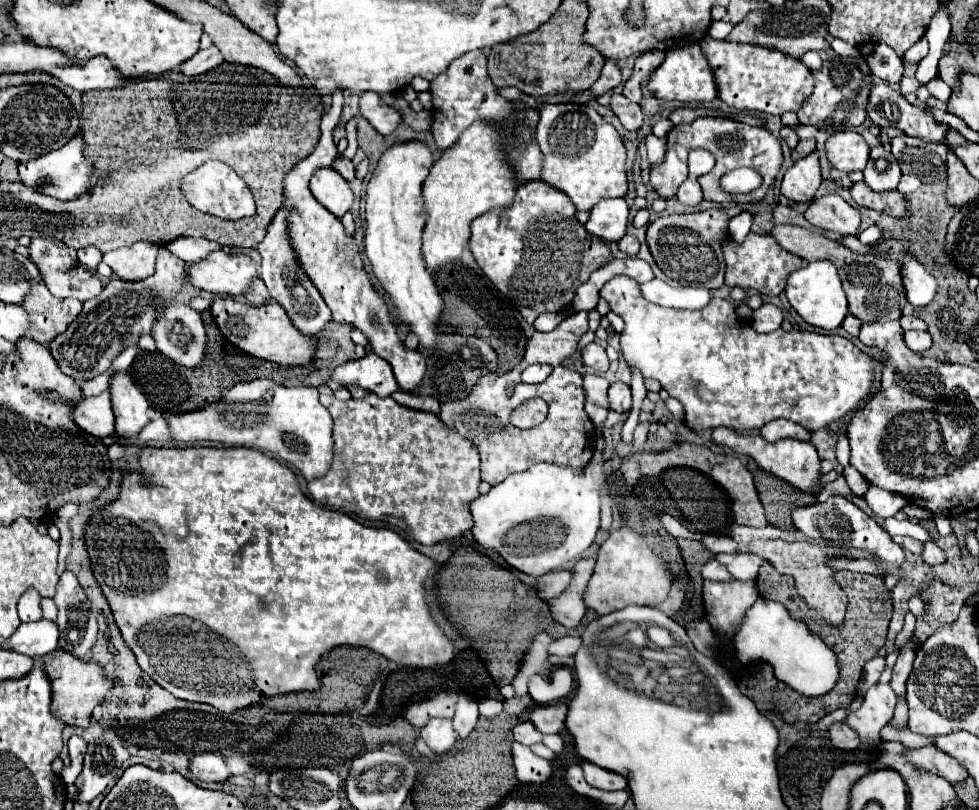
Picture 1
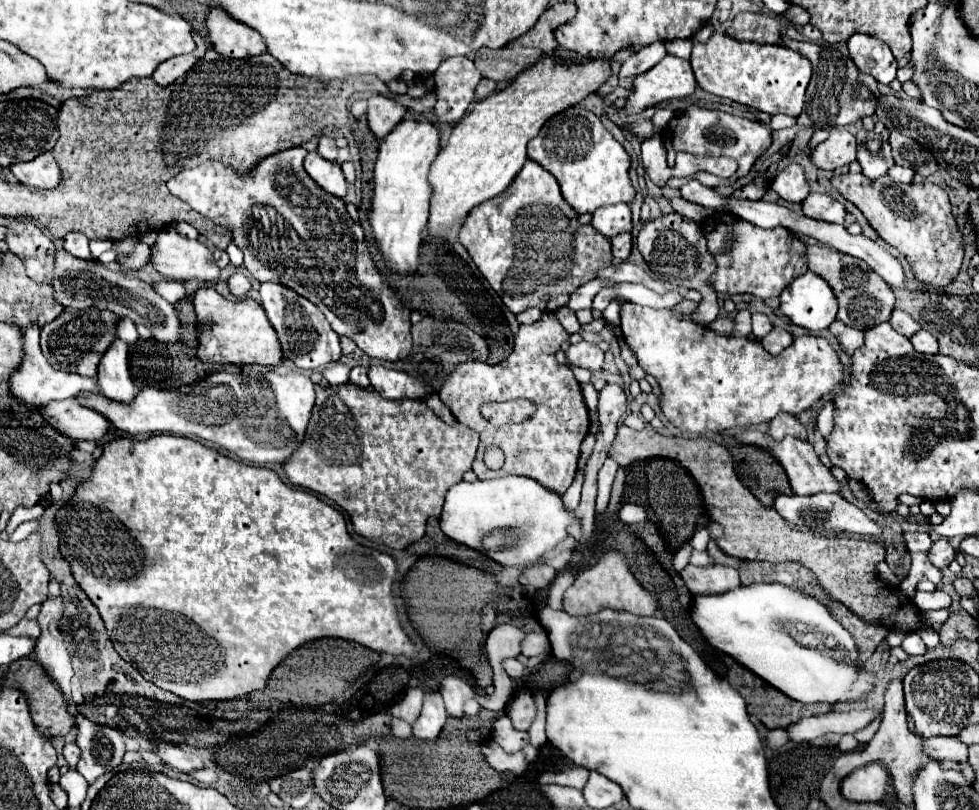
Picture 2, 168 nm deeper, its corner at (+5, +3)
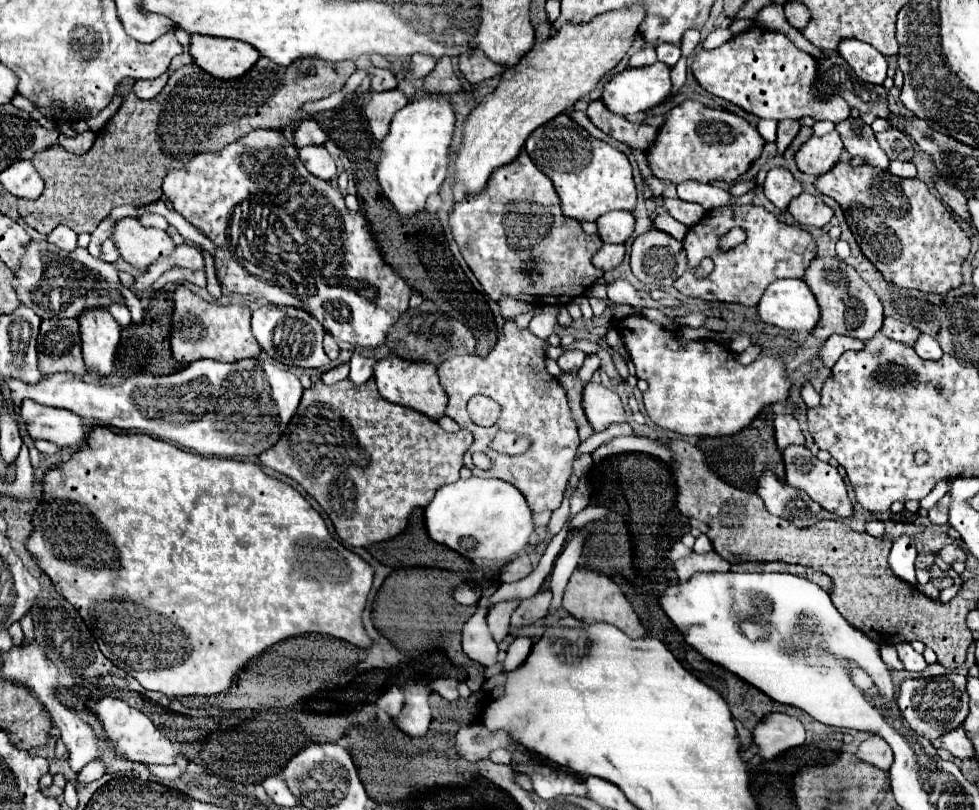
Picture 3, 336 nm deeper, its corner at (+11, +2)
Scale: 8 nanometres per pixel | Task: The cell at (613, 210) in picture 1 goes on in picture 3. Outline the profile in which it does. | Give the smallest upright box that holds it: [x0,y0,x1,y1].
[596,210,634,244]

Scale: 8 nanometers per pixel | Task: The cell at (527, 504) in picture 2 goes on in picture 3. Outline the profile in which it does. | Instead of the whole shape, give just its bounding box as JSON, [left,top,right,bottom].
[424,478,534,562]

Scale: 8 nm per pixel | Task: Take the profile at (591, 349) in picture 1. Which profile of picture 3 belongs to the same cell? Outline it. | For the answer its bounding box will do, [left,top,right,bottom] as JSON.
[558,350,584,372]

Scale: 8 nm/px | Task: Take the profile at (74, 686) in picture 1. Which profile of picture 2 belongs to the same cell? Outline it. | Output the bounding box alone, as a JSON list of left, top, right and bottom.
[4,657,74,735]

